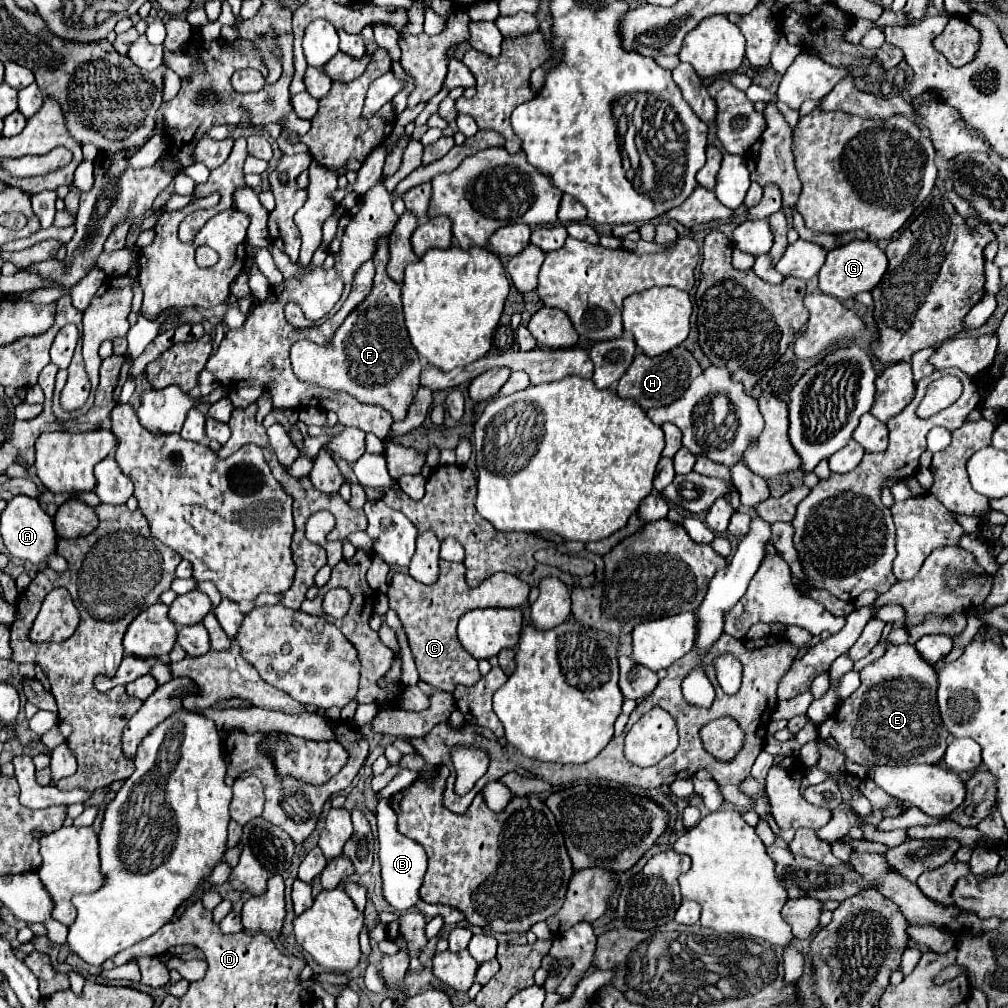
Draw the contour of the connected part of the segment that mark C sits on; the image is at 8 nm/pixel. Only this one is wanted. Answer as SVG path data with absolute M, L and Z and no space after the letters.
M439 561L439 579L433 585L423 585L411 579L407 573L395 573L387 589L389 607L397 611L403 629L409 639L409 647L419 671L419 679L447 693L455 693L457 685L473 687L481 673L477 669L477 659L471 657L457 639L457 621L463 613L481 607L523 607L529 599L531 587L515 575L495 573L483 587L471 589L465 583L465 565Z

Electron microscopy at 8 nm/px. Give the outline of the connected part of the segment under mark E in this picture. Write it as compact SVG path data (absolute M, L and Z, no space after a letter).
M889 645L885 655L875 663L861 669L861 687L841 701L841 705L819 725L819 737L843 751L847 773L859 779L869 777L871 765L907 765L907 763L939 763L945 755L949 733L941 721L937 707L937 671L929 665L913 645Z

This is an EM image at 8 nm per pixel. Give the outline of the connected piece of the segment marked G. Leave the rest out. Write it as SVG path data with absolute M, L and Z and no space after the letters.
M853 239L851 243L843 247L835 247L827 253L827 259L823 267L819 269L819 289L825 295L831 295L839 301L853 299L857 293L871 291L887 271L887 257L885 253L877 247L875 241L857 241Z

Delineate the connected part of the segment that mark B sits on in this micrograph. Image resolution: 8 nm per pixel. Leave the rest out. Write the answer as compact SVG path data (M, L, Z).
M379 799L377 805L377 827L379 827L379 859L381 859L381 879L383 879L383 899L395 909L405 911L419 901L419 887L427 869L427 857L417 841L403 837L397 831L397 815L389 805L389 799Z

